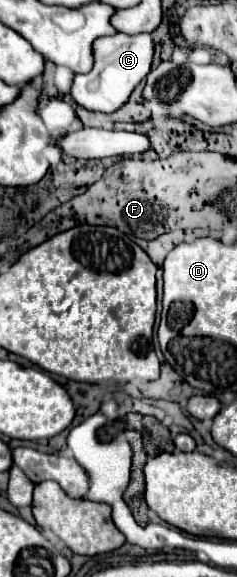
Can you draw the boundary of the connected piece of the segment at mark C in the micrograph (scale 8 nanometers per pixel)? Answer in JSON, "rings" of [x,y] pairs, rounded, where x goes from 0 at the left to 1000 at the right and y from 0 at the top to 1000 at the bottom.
{"rings":[[[485,57],[468,64],[418,64],[392,78],[401,88],[392,120],[359,130],[316,130],[300,168],[316,172],[316,179],[333,179],[376,192],[426,192],[426,196],[494,192],[553,168],[561,154],[629,130],[646,81],[654,75],[629,57],[586,57],[586,61]]]}

